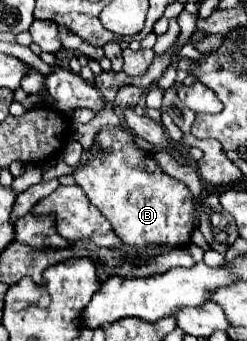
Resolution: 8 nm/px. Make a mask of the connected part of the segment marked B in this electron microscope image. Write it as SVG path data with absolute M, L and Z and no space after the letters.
M124 123L100 129L94 145L98 145L98 153L88 155L88 149L84 149L72 177L110 221L116 235L134 247L146 243L186 245L194 225L194 197L190 189L182 181L166 175L154 155L134 143L134 135Z

